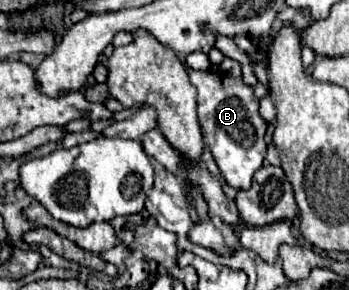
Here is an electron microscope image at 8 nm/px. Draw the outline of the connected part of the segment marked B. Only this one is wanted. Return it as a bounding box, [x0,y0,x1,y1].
[186,67,266,189]

